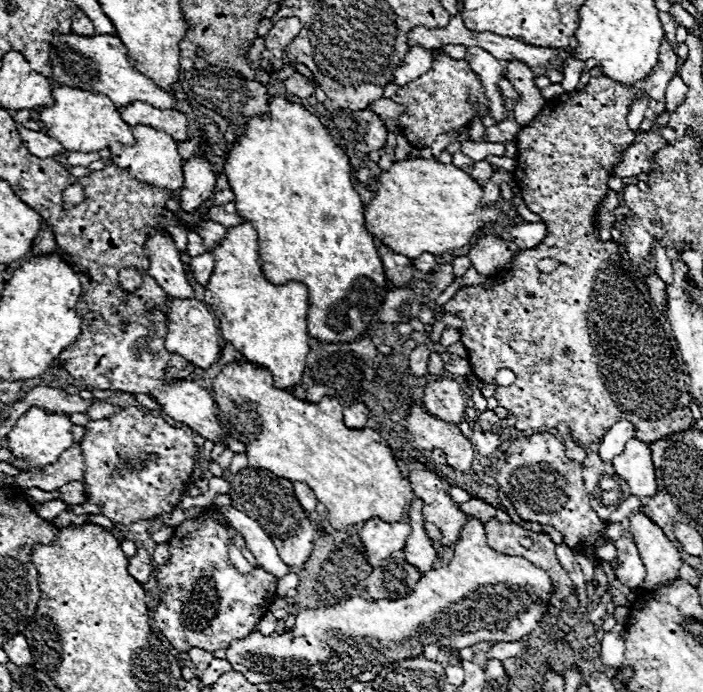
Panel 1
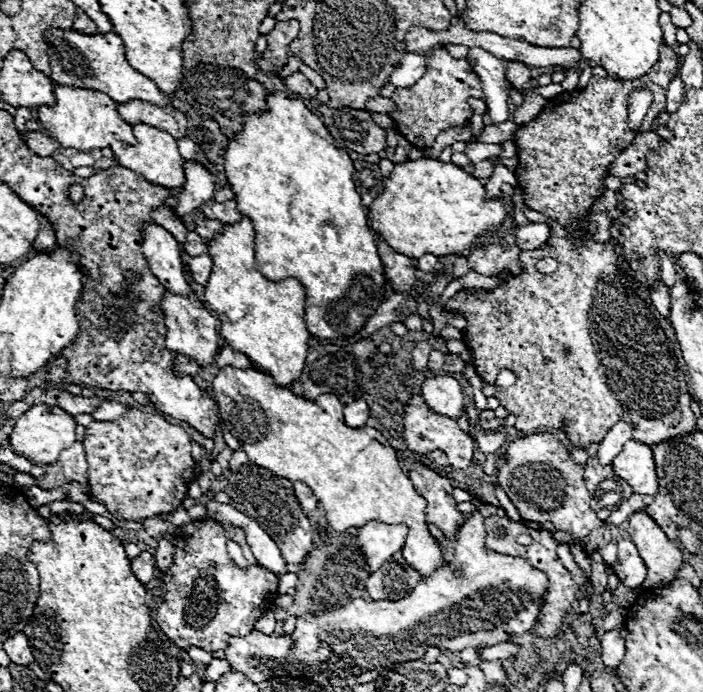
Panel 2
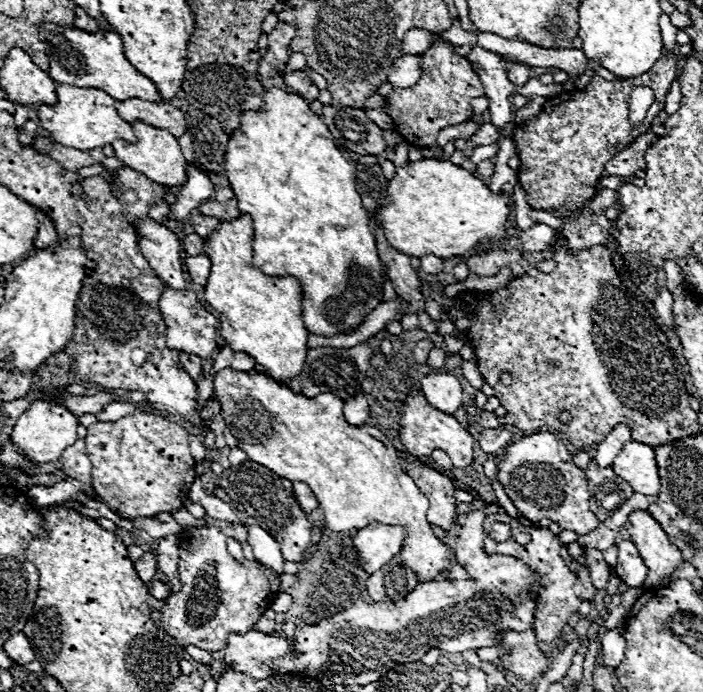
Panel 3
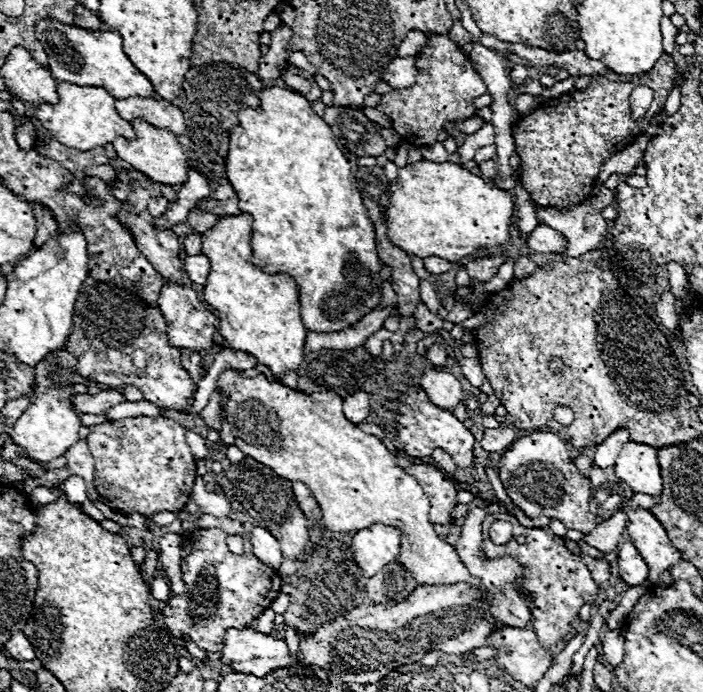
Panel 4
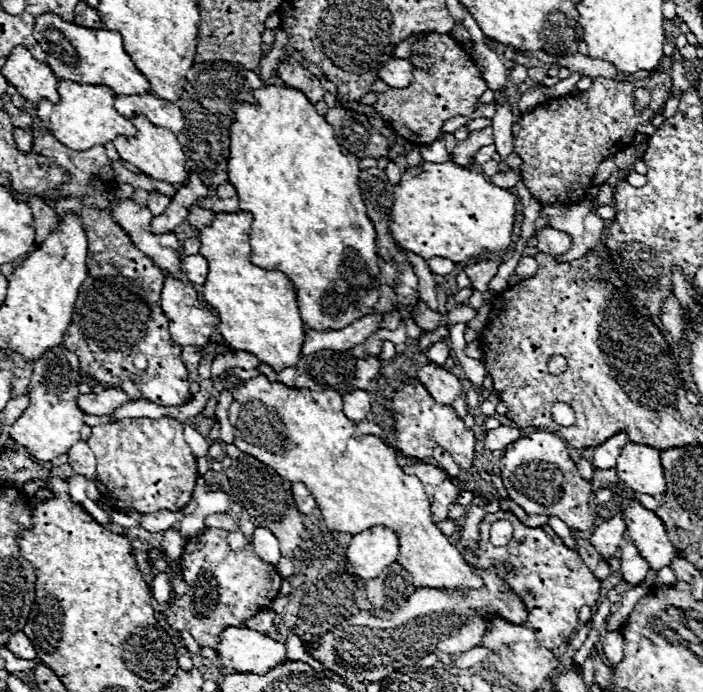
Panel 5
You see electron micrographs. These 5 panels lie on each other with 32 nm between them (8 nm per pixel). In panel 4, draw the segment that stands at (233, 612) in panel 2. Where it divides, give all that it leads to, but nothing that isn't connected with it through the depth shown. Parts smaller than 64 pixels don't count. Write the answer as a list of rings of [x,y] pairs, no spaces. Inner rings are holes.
[[[204,528],[184,536],[180,570],[186,592],[168,600],[162,610],[164,624],[172,636],[184,638],[188,634],[202,650],[210,652],[222,648],[222,638],[228,628],[248,628],[248,622],[274,602],[282,586],[280,574],[254,554],[232,554],[226,546],[226,532],[220,528]]]

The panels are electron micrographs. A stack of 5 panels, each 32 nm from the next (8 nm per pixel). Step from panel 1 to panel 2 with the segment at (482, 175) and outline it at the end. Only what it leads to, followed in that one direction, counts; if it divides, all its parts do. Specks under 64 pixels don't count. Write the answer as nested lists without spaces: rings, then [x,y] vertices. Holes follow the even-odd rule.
[[[482,160],[482,162],[474,164],[472,176],[476,176],[476,178],[490,178],[492,176],[492,170],[494,170],[494,164],[490,160]]]

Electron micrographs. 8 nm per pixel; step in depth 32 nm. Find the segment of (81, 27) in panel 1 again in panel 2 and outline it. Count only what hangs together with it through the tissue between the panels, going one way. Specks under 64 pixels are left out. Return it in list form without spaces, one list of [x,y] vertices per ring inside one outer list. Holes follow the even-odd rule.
[[[80,8],[76,10],[76,18],[74,18],[72,28],[78,30],[78,32],[86,32],[86,34],[94,34],[94,32],[98,32],[94,20],[90,20],[90,16],[86,16],[86,12],[80,10]]]

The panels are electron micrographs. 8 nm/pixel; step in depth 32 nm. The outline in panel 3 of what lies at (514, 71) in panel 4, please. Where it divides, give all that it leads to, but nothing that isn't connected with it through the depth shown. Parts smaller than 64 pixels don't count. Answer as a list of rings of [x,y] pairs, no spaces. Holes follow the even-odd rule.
[[[510,64],[508,68],[508,78],[516,86],[524,86],[530,80],[530,68],[526,64]]]

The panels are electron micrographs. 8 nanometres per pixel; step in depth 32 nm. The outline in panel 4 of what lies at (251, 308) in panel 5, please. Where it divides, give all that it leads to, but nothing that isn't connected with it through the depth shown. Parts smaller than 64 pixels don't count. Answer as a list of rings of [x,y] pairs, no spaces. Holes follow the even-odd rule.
[[[220,216],[202,238],[202,254],[210,260],[210,274],[204,284],[204,302],[216,310],[220,318],[218,332],[232,350],[252,354],[260,364],[268,366],[276,376],[286,370],[298,370],[304,360],[306,328],[300,318],[298,286],[286,274],[268,274],[250,262],[252,216]]]

